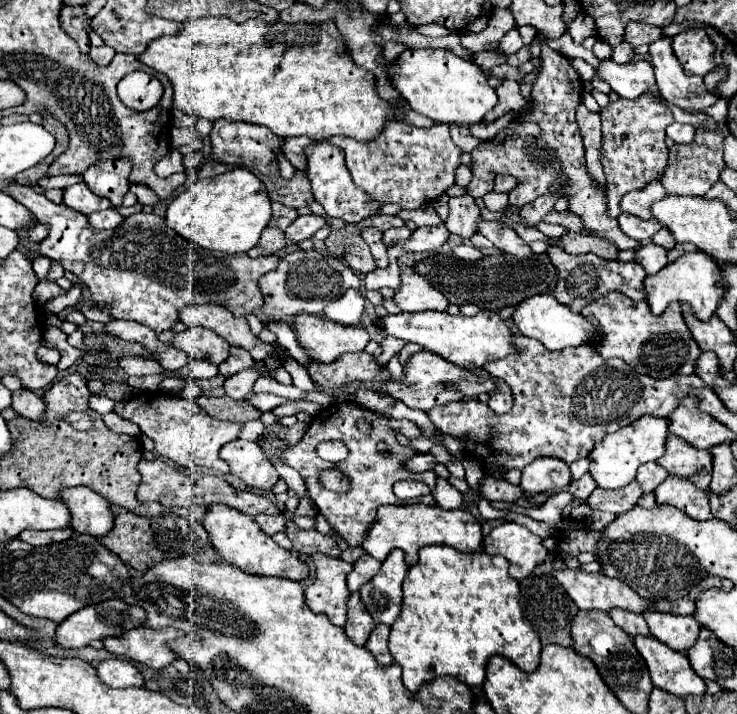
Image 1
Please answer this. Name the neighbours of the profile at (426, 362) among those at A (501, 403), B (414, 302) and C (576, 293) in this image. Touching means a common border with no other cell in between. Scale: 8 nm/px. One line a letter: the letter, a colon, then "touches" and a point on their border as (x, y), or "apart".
A: touches (496, 387)
B: apart
C: apart

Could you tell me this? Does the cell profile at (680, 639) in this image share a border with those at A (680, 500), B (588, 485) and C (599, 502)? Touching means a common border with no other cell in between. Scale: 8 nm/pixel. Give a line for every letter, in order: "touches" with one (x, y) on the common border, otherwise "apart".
A: apart
B: apart
C: apart

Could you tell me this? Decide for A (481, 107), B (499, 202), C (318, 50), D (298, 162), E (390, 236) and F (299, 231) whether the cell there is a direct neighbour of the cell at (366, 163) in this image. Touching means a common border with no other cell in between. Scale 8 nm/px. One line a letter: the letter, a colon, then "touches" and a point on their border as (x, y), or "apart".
A: touches (442, 123)
B: apart
C: touches (365, 140)
D: apart
E: apart
F: apart

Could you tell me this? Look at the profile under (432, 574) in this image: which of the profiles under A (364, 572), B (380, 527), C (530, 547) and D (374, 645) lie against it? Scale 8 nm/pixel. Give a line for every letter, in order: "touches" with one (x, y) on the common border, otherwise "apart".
A: apart
B: touches (445, 545)
C: touches (505, 559)
D: touches (388, 647)

